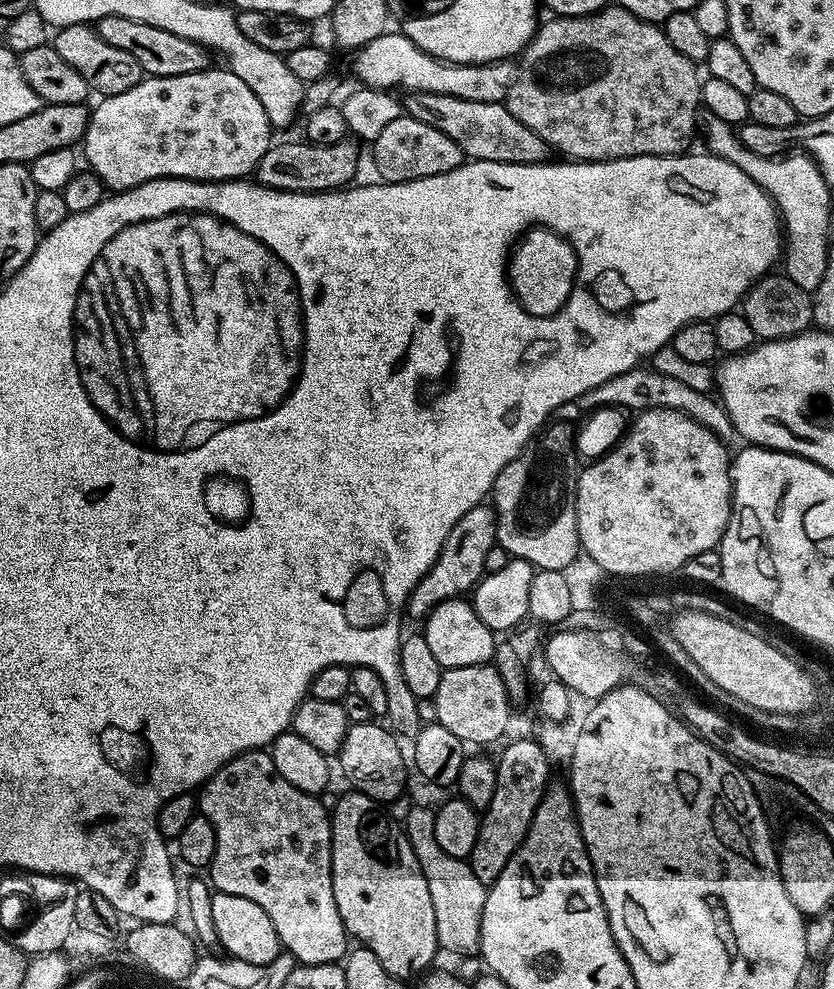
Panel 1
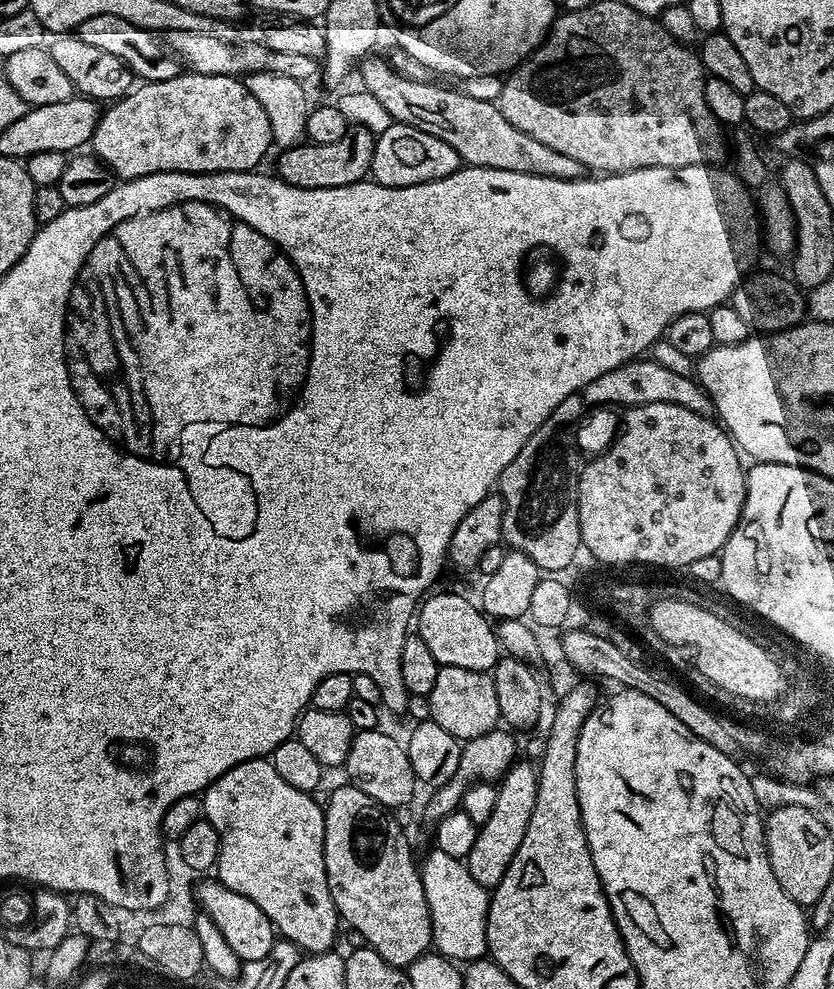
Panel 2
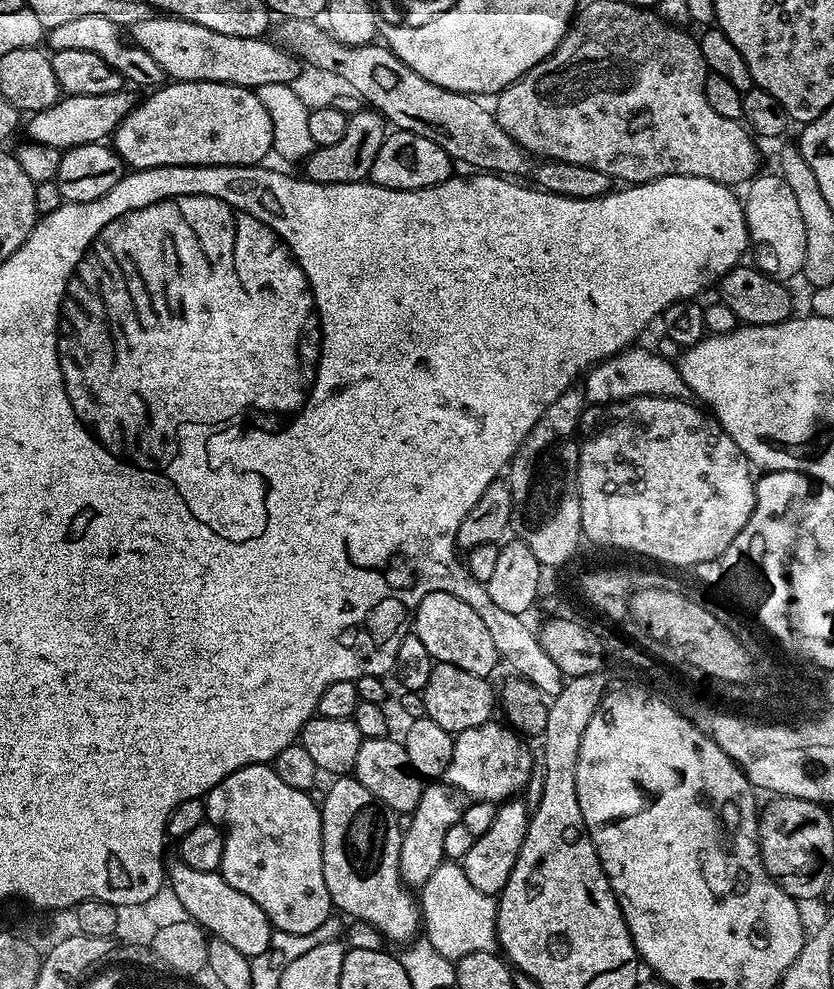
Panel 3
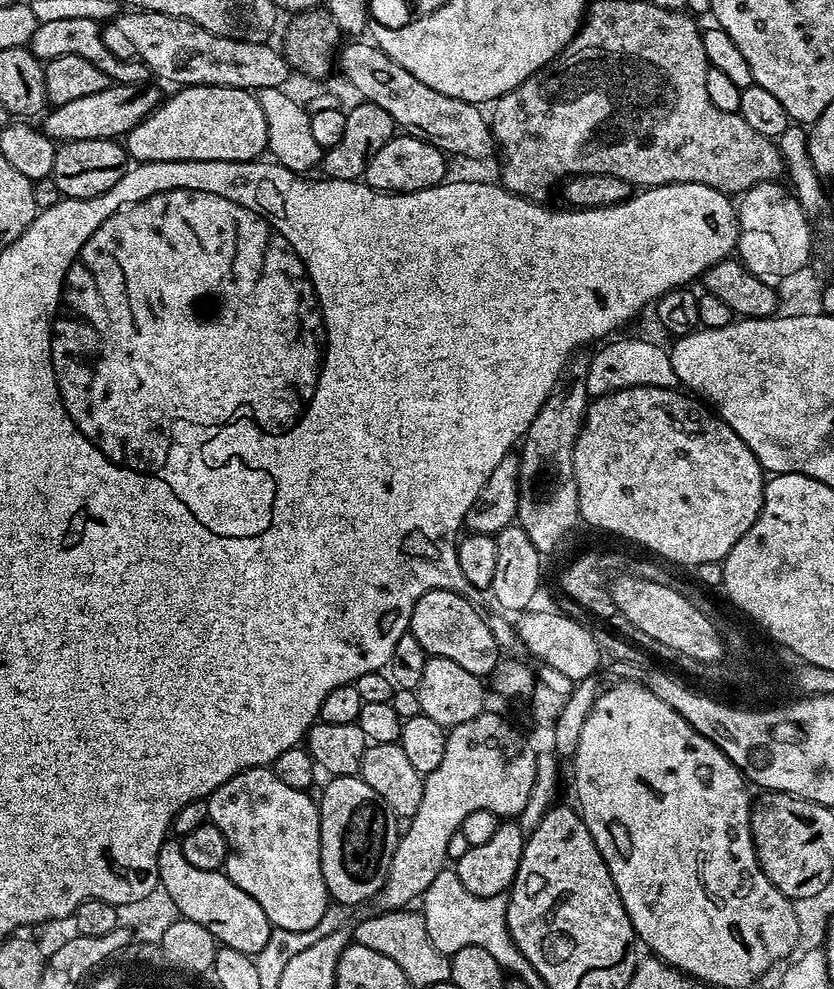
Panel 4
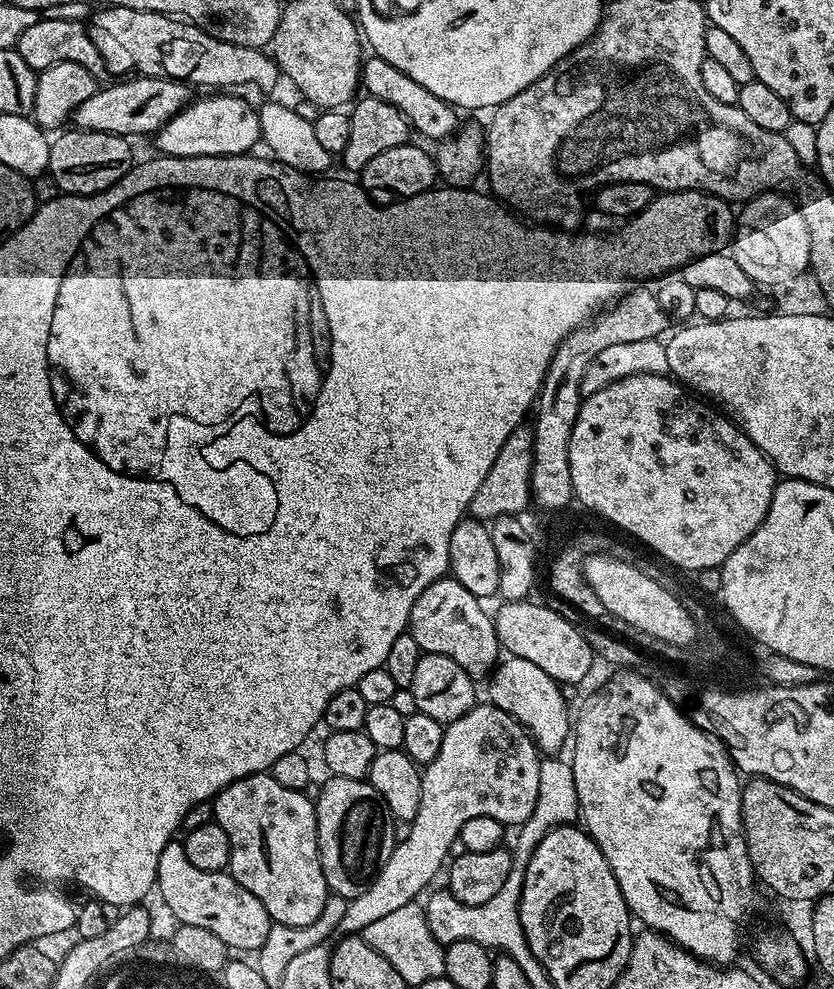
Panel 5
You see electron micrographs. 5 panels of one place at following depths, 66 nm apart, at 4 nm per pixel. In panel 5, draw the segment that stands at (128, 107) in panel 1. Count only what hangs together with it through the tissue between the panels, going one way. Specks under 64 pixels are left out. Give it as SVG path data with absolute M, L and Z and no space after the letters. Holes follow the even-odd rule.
M204 94L201 100L193 99L182 111L174 114L154 134L156 152L178 158L198 158L199 156L243 156L251 153L255 144L261 143L260 114L236 94Z

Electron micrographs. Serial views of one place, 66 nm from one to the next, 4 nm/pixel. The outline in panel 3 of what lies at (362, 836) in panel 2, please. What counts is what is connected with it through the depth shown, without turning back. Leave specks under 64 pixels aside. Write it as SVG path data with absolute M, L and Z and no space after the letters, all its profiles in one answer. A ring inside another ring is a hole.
M348 774L336 779L326 792L325 802L319 805L319 810L322 822L322 874L326 878L326 890L330 890L333 909L339 910L345 917L352 916L348 918L353 921L361 920L374 926L385 941L393 940L399 946L407 945L421 931L422 917L417 897L404 883L404 876L400 872L402 824L396 821L399 820L397 813L374 798L374 794L370 794L362 782Z

